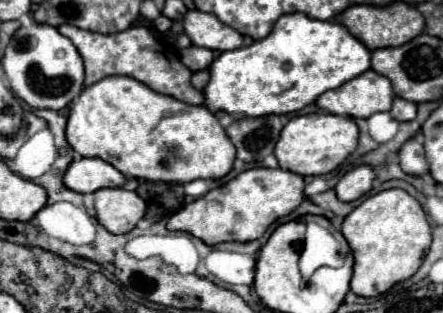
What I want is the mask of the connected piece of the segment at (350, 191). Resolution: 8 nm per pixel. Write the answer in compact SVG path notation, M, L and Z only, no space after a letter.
M360 165L348 171L336 185L336 197L340 201L356 201L372 189L374 169L370 165Z

